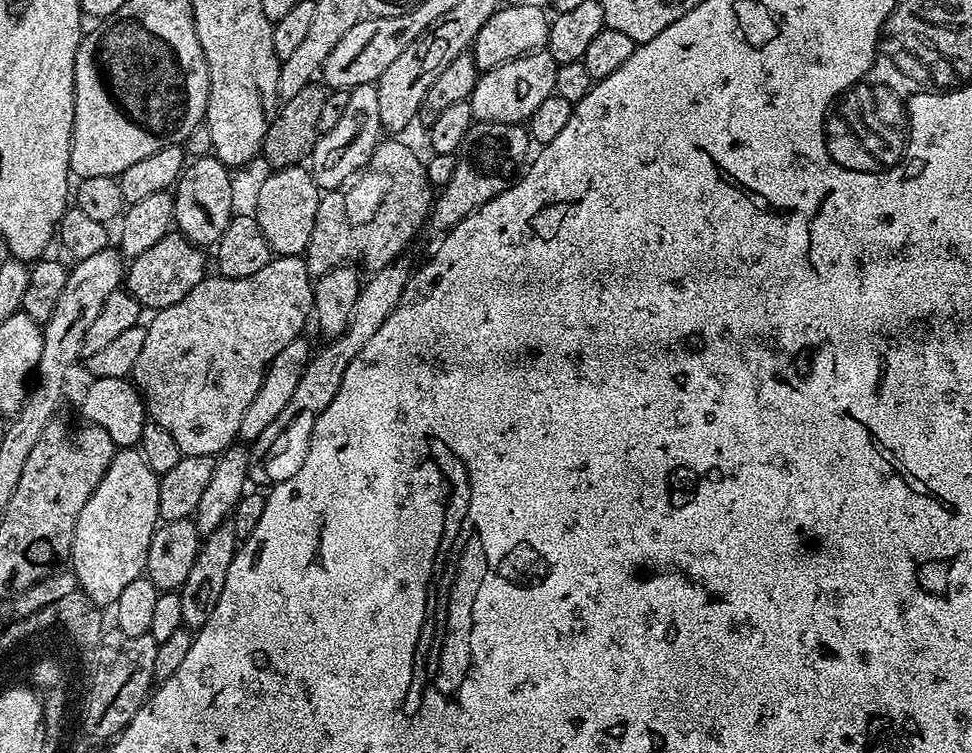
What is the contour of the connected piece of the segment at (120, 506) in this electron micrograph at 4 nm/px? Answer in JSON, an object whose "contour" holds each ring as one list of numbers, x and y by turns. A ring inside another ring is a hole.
{"contour":[[121,447,110,462,102,482,98,482,90,502,82,506,82,514,78,514,78,526,74,530,70,568,76,575,78,588,88,596,92,604,115,605,118,594,122,594,122,589,130,582,134,582,134,578,145,575,150,542,161,523,158,510,159,485,160,477,154,470,150,470,139,447]]}

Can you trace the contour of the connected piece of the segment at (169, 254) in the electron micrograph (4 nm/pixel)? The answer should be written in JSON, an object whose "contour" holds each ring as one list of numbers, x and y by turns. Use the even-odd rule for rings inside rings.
{"contour":[[179,231,168,232,159,242,154,242,150,250,131,257,126,268,126,291,140,304,141,309,159,310,182,302,198,282,206,279,204,256,199,247,190,243]]}

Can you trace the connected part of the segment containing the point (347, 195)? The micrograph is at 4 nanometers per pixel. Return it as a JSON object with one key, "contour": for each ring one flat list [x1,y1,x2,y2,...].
{"contour":[[384,138,376,145,374,154,366,162,366,166,360,169,358,175,343,190,328,190,321,195,320,205,318,206,318,218,314,218,314,234,310,234,310,242,308,243,308,251,306,253,306,263,309,272,313,277,319,278,327,274,332,268,339,268,344,265,359,266,361,269,369,268,369,273,376,273,382,270,390,262,401,259,405,255,404,252,412,244,412,239,423,230,424,224,429,223,432,215,432,206,434,203,434,186,428,180,428,169,423,159,416,157,416,152,408,144,403,144,400,138]]}

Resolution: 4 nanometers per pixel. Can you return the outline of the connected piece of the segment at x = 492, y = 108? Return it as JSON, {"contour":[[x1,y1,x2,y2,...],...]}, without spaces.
{"contour":[[546,50,514,58,489,72,480,72,470,97,472,115,477,121,489,120,503,124,524,124,538,110,545,98,556,90,557,64]]}

